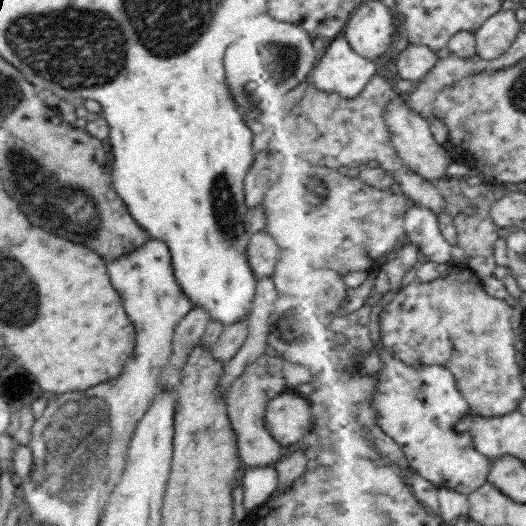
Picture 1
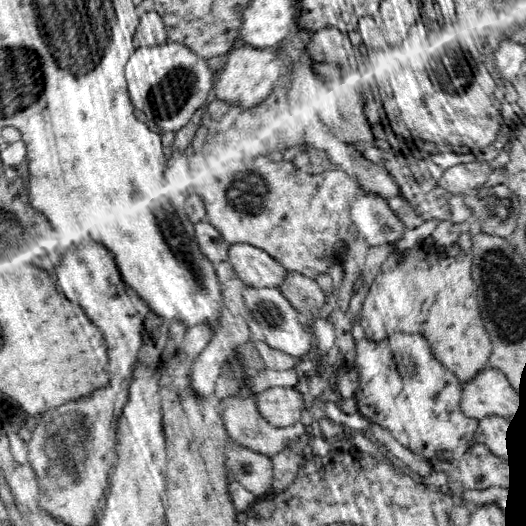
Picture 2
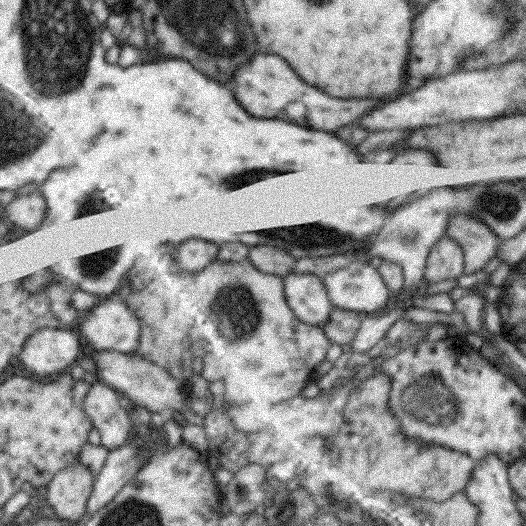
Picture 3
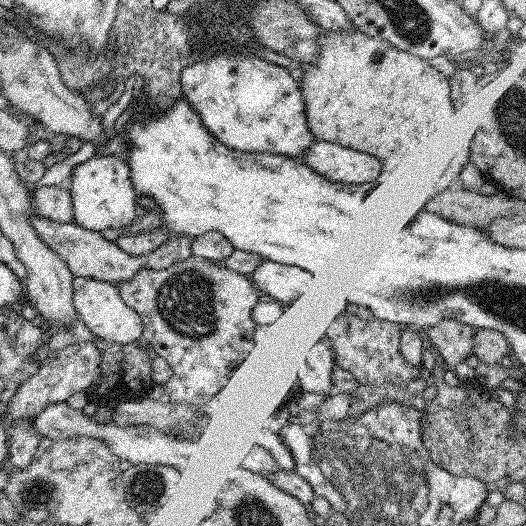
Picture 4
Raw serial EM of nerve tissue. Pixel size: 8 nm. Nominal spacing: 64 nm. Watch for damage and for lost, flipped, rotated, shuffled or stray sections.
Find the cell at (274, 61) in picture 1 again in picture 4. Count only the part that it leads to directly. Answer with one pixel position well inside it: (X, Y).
(100, 194)

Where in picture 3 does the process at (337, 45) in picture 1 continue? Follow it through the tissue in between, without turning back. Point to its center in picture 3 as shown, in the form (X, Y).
(113, 327)

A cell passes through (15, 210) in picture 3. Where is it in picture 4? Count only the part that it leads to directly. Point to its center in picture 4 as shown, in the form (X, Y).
(52, 203)

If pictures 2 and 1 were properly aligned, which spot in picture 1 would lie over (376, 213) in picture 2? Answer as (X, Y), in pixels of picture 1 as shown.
(426, 240)

